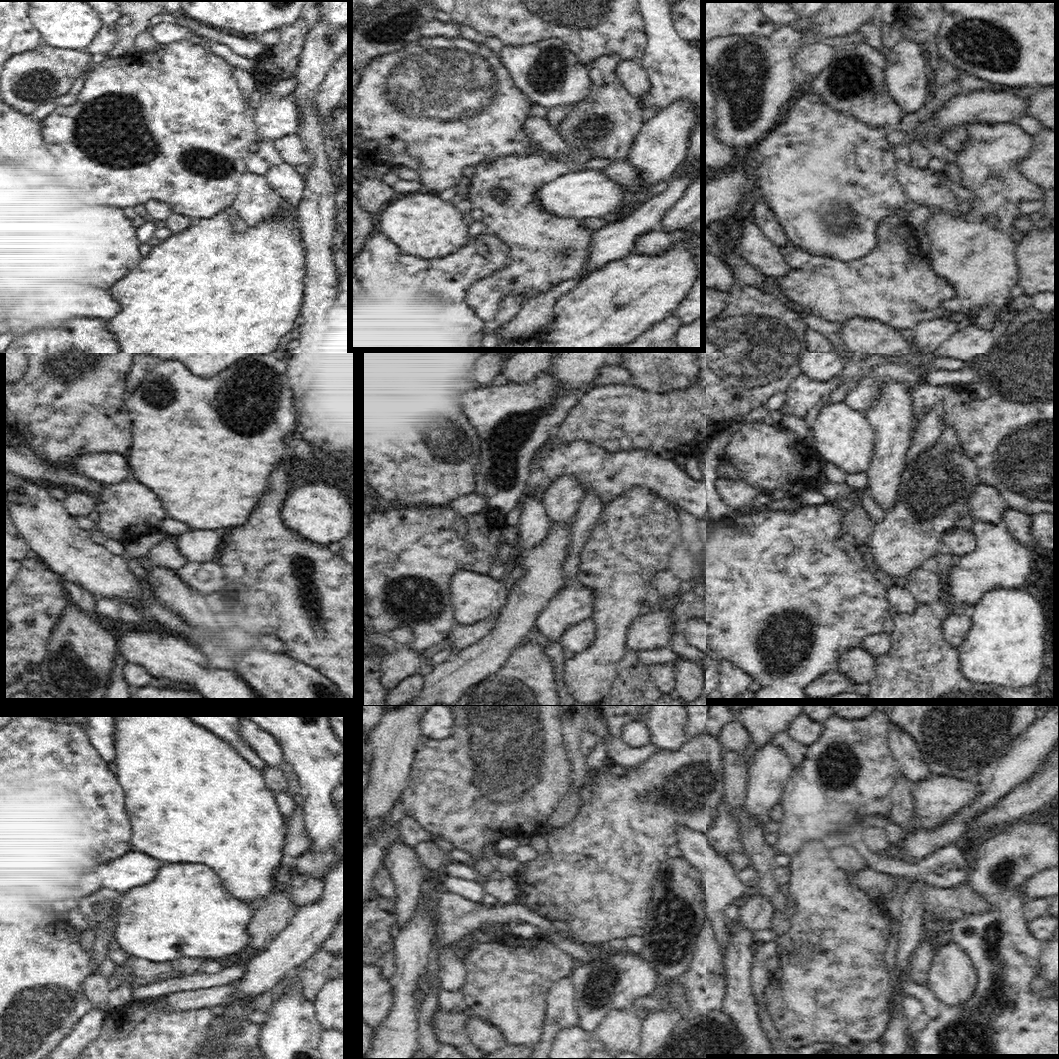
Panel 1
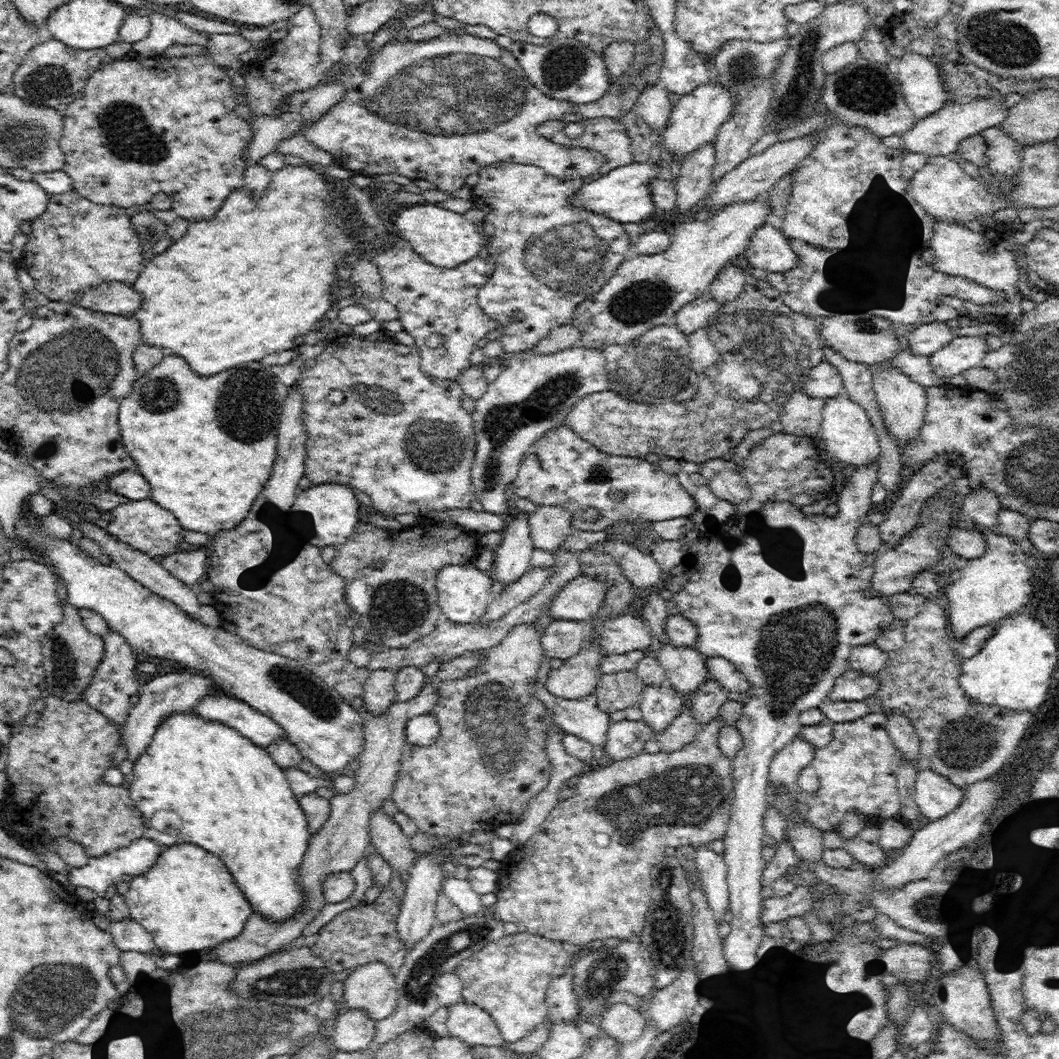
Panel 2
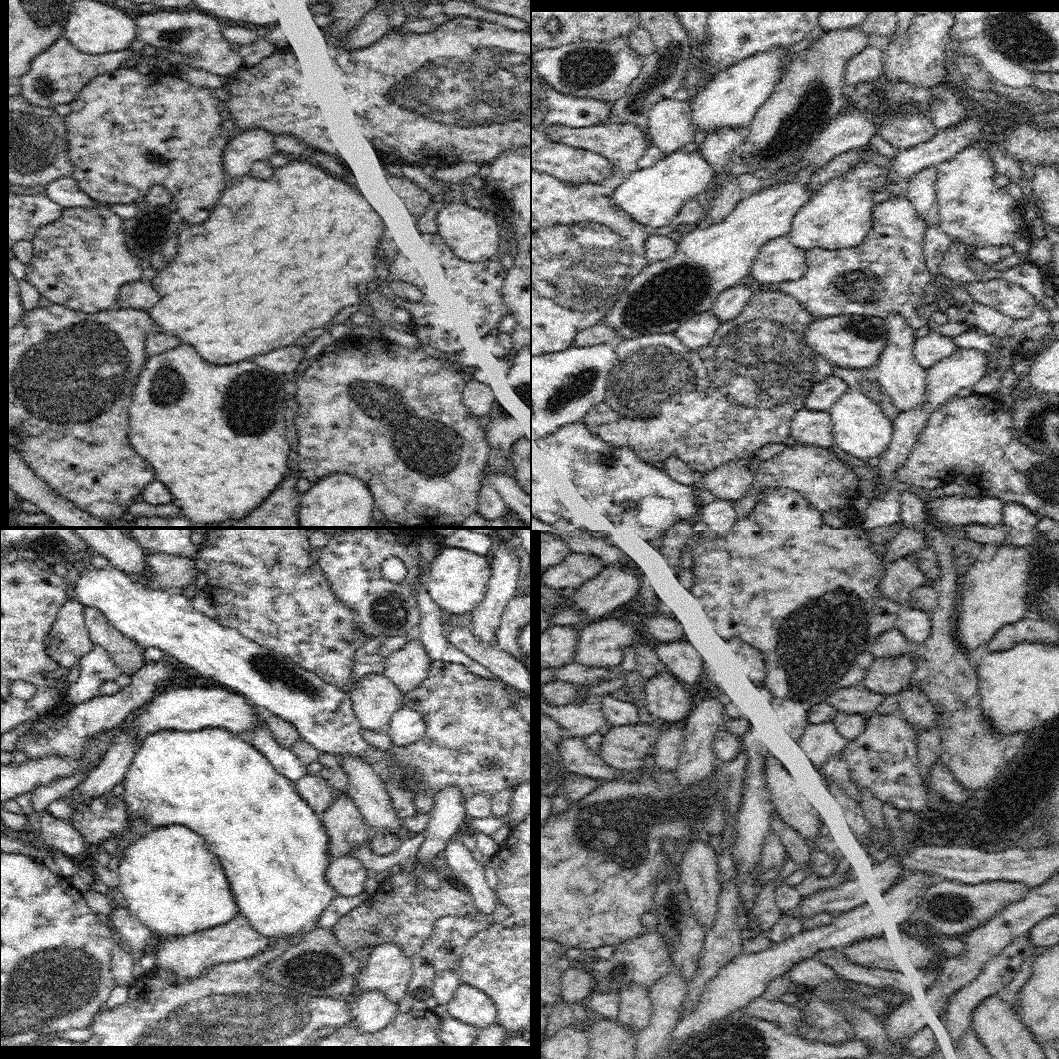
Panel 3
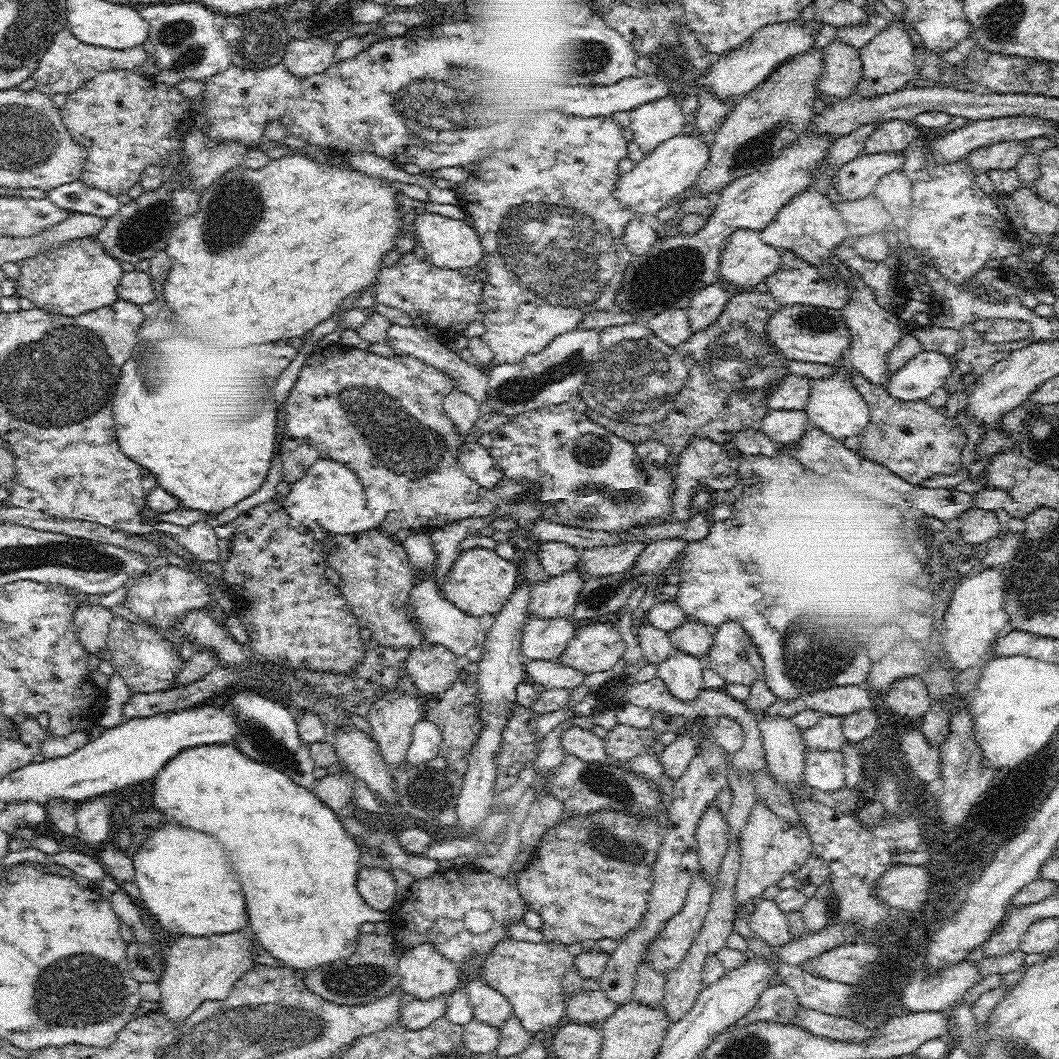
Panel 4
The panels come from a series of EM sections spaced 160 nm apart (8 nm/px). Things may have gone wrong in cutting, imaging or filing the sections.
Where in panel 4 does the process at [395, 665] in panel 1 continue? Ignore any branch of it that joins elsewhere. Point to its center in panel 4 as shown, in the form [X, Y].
[392, 718]

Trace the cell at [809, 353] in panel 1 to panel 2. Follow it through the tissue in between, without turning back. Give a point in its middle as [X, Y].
[823, 382]

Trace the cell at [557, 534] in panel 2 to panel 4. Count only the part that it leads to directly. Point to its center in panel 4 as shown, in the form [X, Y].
[556, 558]

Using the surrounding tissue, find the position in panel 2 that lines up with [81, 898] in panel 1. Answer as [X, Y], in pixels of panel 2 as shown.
[92, 887]

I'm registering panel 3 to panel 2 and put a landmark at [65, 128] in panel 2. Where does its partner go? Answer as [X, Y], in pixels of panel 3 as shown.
[61, 132]

